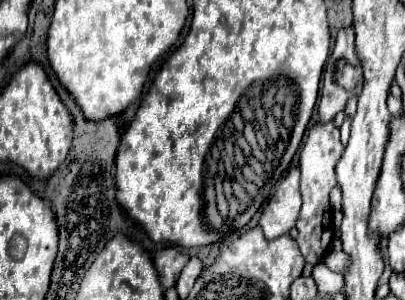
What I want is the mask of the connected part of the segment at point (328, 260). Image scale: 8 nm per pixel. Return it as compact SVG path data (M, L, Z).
M328 251L324 263L336 273L346 273L346 269L350 267L350 257L344 251Z

